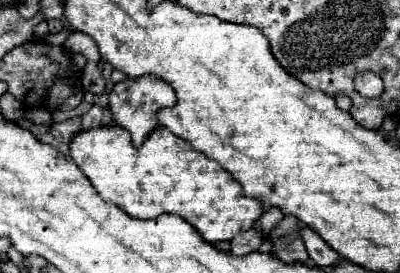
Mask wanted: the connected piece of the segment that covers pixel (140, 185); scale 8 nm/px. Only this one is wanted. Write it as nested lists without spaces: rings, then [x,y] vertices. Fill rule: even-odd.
[[[116,124],[82,130],[70,138],[70,158],[104,202],[116,204],[134,218],[178,214],[212,244],[232,240],[264,212],[264,206],[248,198],[218,162],[194,150],[186,140],[176,138],[164,126],[156,126],[140,148],[134,148],[130,134]]]

